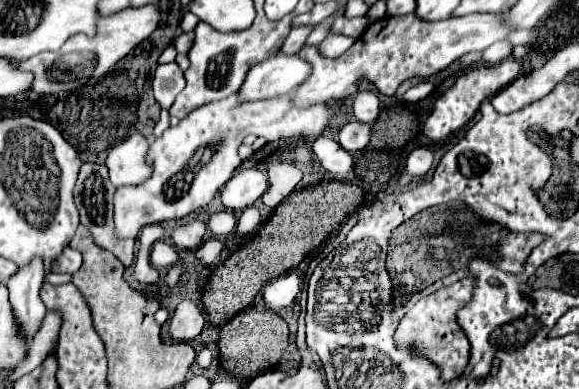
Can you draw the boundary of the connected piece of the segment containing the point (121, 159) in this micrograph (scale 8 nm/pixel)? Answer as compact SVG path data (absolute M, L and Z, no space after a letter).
M135 133L109 151L105 165L109 169L109 179L115 187L137 185L149 177L151 169L145 163L147 149L149 149L147 139Z

